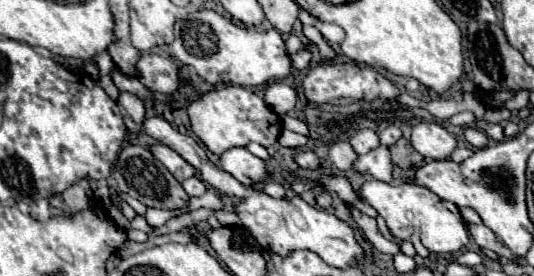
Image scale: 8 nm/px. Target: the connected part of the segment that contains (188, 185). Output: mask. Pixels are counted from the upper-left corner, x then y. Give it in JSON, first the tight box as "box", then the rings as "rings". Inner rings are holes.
{"box":[183,177,207,197],"rings":[[[199,177],[185,179],[185,181],[183,181],[183,187],[185,187],[185,191],[187,191],[191,197],[199,197],[199,195],[203,195],[203,193],[207,191],[205,183],[203,183]]]}

